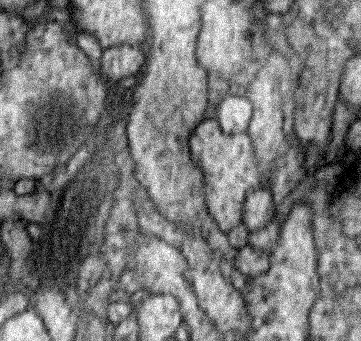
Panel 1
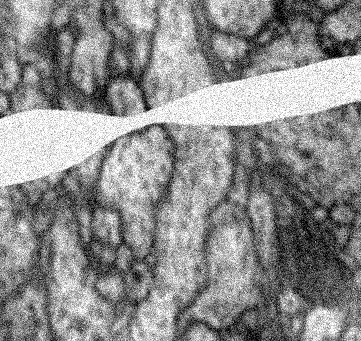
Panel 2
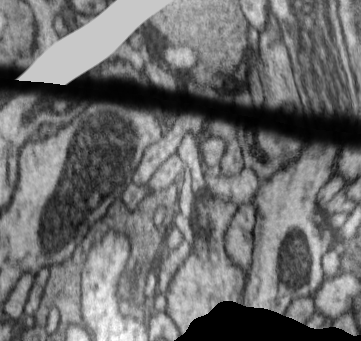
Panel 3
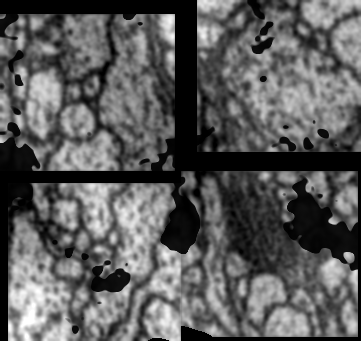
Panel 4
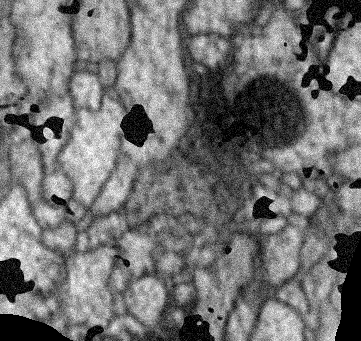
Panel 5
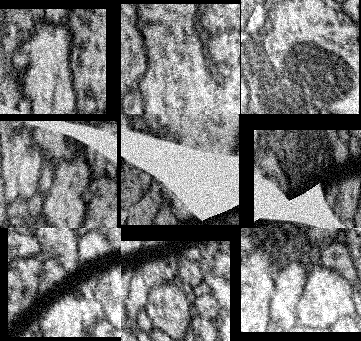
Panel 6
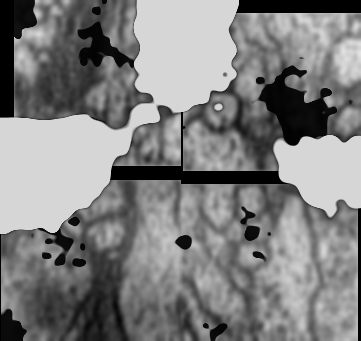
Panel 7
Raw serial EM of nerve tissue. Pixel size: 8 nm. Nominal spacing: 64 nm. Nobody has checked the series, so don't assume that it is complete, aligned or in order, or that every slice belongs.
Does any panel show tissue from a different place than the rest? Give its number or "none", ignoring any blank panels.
3

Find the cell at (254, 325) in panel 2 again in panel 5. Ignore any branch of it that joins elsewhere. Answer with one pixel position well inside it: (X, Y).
(166, 263)

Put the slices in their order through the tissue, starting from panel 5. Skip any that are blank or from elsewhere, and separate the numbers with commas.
5, 6, 1, 7, 4, 2

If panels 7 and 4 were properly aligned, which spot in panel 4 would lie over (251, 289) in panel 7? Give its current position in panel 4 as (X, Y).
(75, 303)

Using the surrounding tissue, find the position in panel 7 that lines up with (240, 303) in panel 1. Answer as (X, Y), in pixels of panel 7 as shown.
(241, 299)

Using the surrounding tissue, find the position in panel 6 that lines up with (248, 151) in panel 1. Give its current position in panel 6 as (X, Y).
(89, 197)

